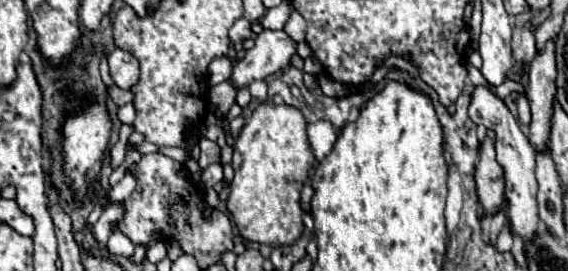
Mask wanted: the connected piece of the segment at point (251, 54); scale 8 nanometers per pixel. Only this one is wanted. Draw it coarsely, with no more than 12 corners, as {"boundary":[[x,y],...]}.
{"boundary":[[263,30],[233,64],[229,82],[249,88],[289,64],[297,42]]}

